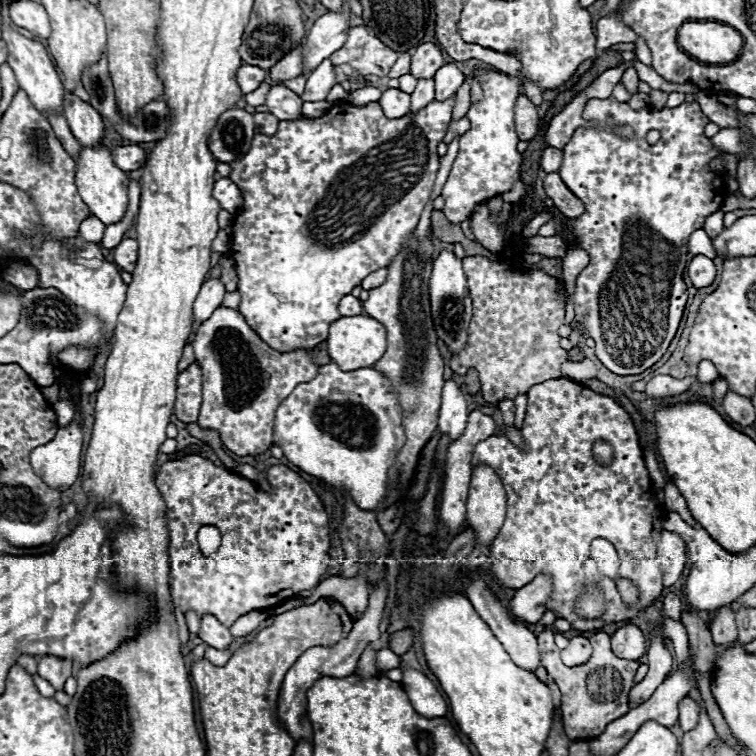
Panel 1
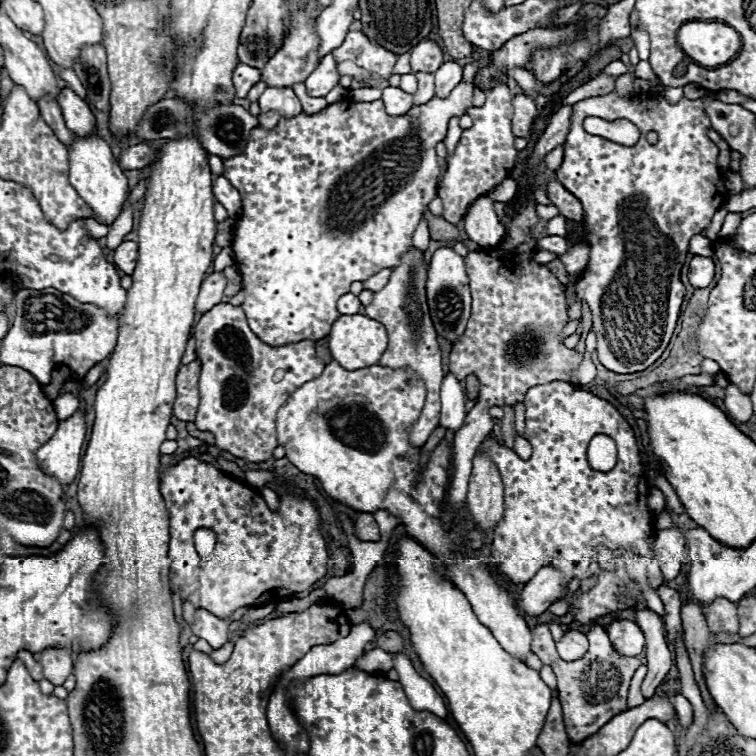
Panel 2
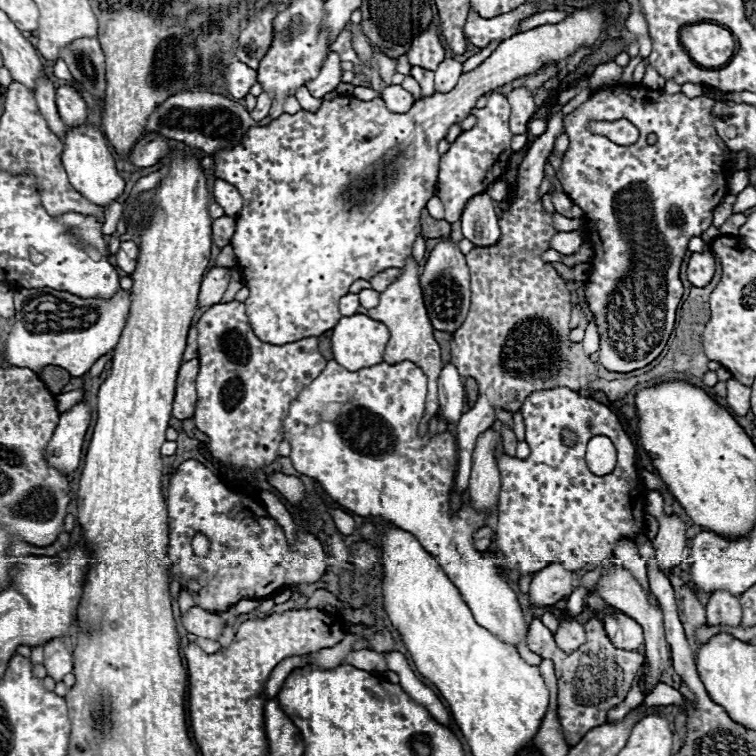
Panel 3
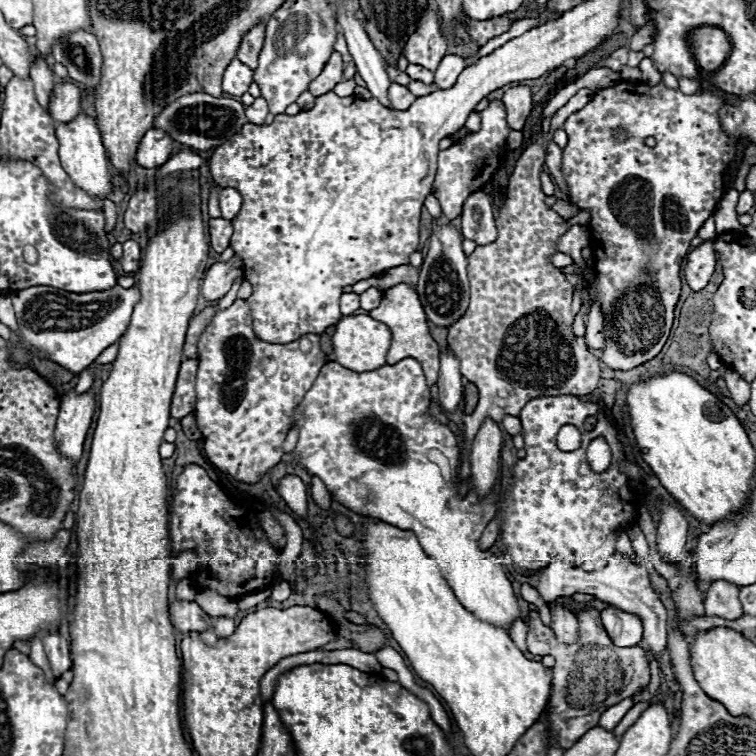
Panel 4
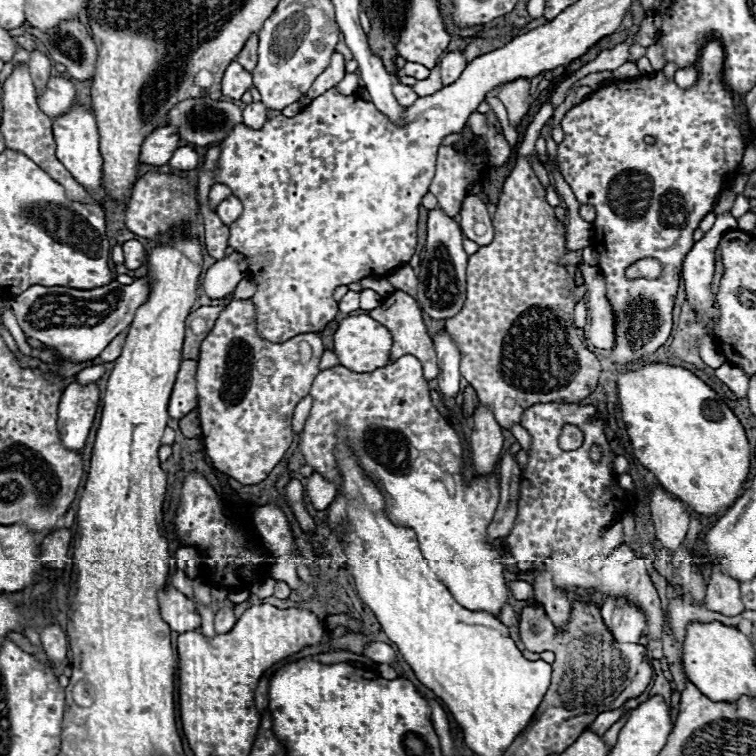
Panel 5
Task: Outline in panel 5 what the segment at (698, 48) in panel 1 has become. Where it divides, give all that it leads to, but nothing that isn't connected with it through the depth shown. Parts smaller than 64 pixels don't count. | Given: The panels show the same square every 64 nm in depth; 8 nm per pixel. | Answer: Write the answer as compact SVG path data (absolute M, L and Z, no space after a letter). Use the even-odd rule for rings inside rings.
M710 40L700 50L698 78L692 88L680 88L674 80L666 78L662 70L650 76L612 80L562 118L564 140L558 144L558 168L576 194L576 200L596 208L594 232L598 238L596 250L600 252L598 268L606 278L608 300L618 318L616 346L610 350L614 364L632 364L652 354L670 336L680 268L686 252L694 246L692 234L702 218L712 212L712 204L724 190L726 178L740 168L744 136L736 114L736 92L722 82L722 70L724 48L718 40ZM646 136L654 136L656 144L646 144ZM642 258L654 258L662 264L664 272L658 280L630 280L624 276L624 270Z

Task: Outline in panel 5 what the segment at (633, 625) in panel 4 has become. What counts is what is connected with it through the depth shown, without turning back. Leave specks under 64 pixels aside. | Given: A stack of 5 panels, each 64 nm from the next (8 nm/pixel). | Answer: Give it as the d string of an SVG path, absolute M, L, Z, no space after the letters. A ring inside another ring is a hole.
M606 596L600 606L602 618L618 642L638 642L646 628L644 612L626 598Z

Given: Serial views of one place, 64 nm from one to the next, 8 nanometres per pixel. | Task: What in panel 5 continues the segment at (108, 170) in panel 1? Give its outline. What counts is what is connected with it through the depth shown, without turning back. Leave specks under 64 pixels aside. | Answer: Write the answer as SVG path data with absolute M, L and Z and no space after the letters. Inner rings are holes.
M74 104L66 114L54 118L52 134L56 140L56 156L66 166L66 170L76 178L76 182L86 188L100 188L102 156L98 150L98 130L96 130L94 114L82 104Z

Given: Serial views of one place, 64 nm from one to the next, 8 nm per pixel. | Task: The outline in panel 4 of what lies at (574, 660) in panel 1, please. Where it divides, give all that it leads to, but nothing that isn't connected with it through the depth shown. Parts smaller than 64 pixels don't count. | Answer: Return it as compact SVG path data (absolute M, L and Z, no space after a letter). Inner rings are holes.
M560 598L548 602L550 614L552 614L552 628L556 632L556 638L562 642L576 642L578 638L578 620L570 608L564 606Z

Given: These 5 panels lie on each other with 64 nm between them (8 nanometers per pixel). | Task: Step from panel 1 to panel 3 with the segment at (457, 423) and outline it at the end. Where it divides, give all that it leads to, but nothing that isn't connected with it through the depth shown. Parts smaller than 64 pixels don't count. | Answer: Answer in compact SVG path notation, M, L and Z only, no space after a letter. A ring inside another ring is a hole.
M448 362L438 380L438 400L440 400L440 416L446 422L458 422L462 412L464 412L464 386L462 378L452 362Z

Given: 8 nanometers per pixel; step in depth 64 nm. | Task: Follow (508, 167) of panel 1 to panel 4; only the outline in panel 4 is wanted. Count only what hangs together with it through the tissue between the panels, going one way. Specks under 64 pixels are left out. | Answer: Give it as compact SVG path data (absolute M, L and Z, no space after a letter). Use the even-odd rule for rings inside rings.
M492 100L490 106L484 112L480 112L480 116L482 116L482 128L478 132L468 134L462 142L446 150L440 150L438 154L438 172L436 172L436 180L432 186L432 194L440 200L442 214L448 220L454 220L456 216L460 216L462 202L472 192L480 190L492 178L492 174L498 170L502 162L500 152L506 146L506 138L508 138L506 112L496 100Z

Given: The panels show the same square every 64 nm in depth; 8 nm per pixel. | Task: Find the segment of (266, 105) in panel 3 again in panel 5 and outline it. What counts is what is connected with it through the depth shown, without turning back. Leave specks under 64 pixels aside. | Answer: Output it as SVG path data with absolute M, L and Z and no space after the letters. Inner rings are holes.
M252 102L242 110L242 122L252 128L258 130L262 128L262 124L266 122L266 106L262 102Z

